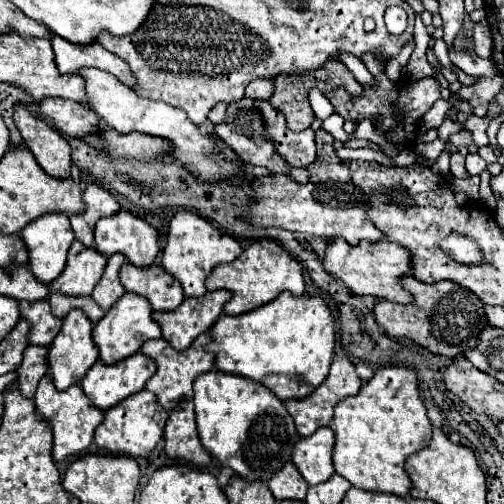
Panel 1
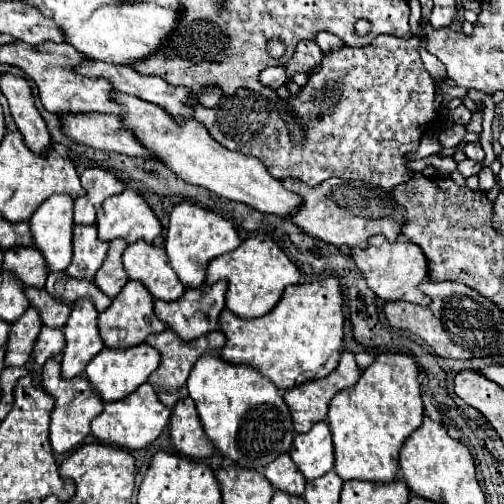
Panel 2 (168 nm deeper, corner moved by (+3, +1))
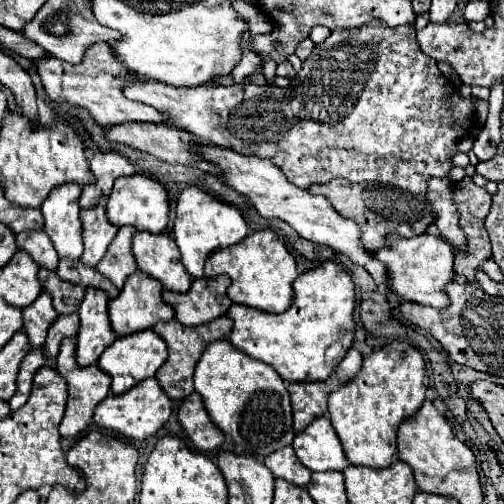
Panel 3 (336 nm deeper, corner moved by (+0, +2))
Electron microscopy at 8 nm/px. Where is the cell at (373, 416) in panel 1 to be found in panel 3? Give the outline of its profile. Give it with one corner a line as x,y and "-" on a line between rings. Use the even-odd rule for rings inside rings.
393,341
365,357
357,377
329,395
329,417
349,465
385,469
395,461
397,429
425,401
423,375
425,363
421,353
405,341

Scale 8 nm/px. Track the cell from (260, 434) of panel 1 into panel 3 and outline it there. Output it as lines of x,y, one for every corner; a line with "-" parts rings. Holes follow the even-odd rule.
215,341
201,355
193,379
211,421
231,437
237,453
255,457
261,463
269,453
293,443
289,393
271,365
241,353
229,341

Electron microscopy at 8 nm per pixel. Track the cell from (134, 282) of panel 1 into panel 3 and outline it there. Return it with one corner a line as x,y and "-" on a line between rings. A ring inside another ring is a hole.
145,231
135,233
133,257
137,261
137,267
149,277
157,279
165,289
187,293
191,287
191,279
181,265
179,249
167,235
153,235

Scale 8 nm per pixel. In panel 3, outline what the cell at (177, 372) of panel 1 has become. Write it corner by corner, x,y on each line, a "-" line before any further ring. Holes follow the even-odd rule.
223,315
217,321
211,321
209,325
199,325
199,327
185,327
179,321
169,321
169,323
161,321
153,327
153,331
167,343
167,349
169,349
169,357
167,357
165,365
155,373
155,379
159,381
159,385
163,387
163,391
167,393
167,397
171,401
181,401
193,393
193,369
195,369
201,353
207,349
209,343
227,339
227,335
231,333
231,325
233,325
231,319
227,315

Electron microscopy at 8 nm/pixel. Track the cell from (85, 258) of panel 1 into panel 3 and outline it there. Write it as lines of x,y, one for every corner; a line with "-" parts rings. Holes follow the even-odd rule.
103,205
81,211
81,223
83,223
83,245
85,245
81,263
87,267
95,267
107,253
107,247
113,241
113,237
117,235
117,227
109,223

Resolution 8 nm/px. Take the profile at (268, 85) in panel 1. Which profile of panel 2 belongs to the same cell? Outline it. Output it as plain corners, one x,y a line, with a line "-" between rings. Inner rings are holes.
284,66
266,68
266,70
262,70
262,74
260,74
260,82
262,82
264,86
272,88
272,90
276,90
276,88
284,86
284,84
286,84
286,80
288,80
288,76
286,76

